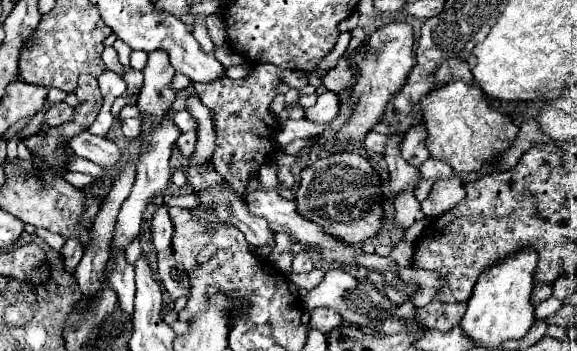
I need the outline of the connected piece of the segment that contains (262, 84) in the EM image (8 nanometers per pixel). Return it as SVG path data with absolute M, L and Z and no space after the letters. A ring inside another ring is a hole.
M272 63L254 65L252 73L246 79L218 79L212 83L193 83L196 95L216 113L216 159L214 167L222 175L222 179L232 187L234 193L244 195L248 179L258 173L262 163L272 159L272 153L280 149L276 143L278 135L278 119L270 113L270 103L276 97L276 87L282 83L282 67ZM220 97L220 99L218 99Z

